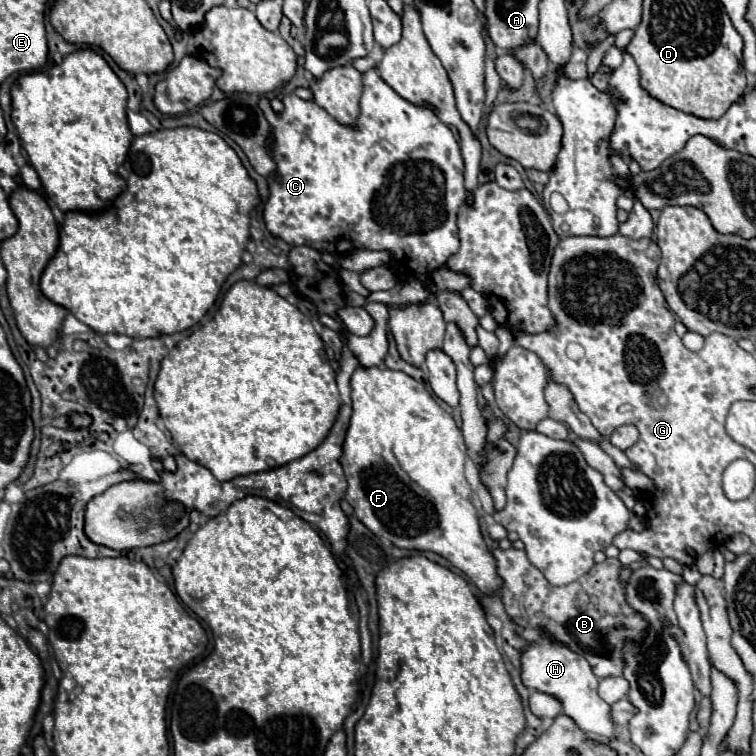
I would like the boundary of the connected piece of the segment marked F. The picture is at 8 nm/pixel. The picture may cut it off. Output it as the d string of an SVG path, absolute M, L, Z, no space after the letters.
M359 366L351 376L351 400L353 414L345 434L341 466L349 484L345 500L353 506L355 516L375 536L387 538L399 548L441 554L455 568L465 572L483 594L495 594L501 586L501 578L495 572L495 558L487 550L479 530L477 510L471 502L471 488L463 474L467 446L451 414L431 398L423 384L405 372L395 372L385 366Z

